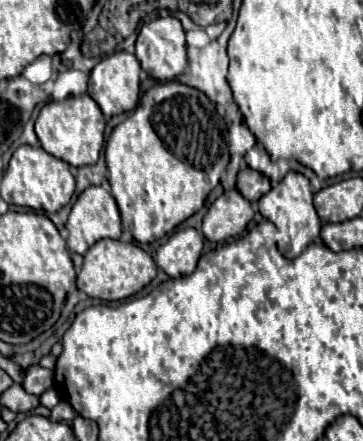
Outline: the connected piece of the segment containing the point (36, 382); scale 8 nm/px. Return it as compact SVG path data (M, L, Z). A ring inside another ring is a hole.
M29 366L27 374L23 378L23 388L29 394L43 394L45 390L49 390L53 386L53 372L43 368L43 366Z

